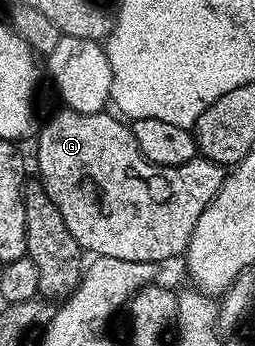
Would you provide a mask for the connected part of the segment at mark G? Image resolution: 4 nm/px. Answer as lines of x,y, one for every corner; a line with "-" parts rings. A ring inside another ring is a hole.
61,109
58,115
46,121
45,128
37,135
36,174
47,189
47,197
51,197
59,213
63,213
63,221
82,252
93,251
94,256
106,255
119,257
123,261
158,265
164,264
164,259
184,256
203,209
207,209
223,185
226,168
204,157
192,159
178,167
155,165
143,157
133,136
132,126
116,114
109,114
81,115

